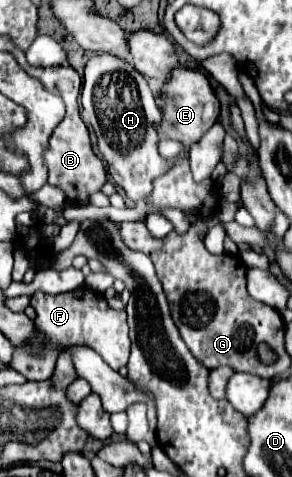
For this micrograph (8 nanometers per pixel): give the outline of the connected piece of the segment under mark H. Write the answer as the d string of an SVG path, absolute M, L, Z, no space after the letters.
M94 55L84 67L80 103L84 115L94 127L112 183L122 187L134 203L144 201L144 197L152 191L152 181L166 173L174 163L174 159L162 159L158 155L158 133L152 123L162 115L154 93L150 91L148 79L122 57Z

